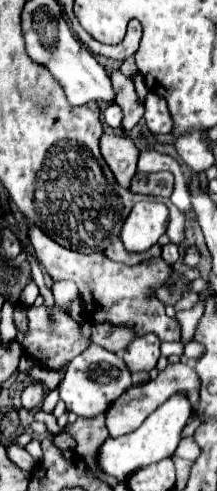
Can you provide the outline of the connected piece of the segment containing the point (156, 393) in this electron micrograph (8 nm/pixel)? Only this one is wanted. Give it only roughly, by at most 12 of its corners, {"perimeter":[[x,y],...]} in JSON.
{"perimeter":[[168,364],[106,412],[110,436],[134,432],[170,394],[198,400],[192,364]]}

